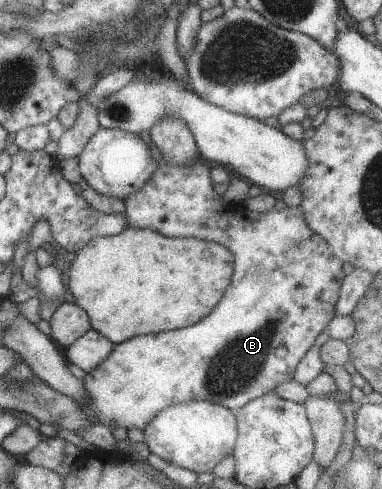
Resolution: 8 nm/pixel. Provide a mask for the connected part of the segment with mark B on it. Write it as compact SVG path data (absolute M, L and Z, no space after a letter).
M201 159L197 160L194 164L181 167L171 165L167 162L159 164L150 179L146 181L146 184L142 185L135 193L132 193L124 199L123 215L125 216L128 226L133 229L148 229L172 238L181 236L199 238L223 245L233 256L233 269L229 285L225 288L224 294L217 302L217 305L215 305L213 313L207 315L205 319L201 319L199 323L195 323L195 325L191 325L191 327L187 326L154 334L135 336L115 344L107 354L107 357L104 357L103 361L99 362L99 365L96 365L90 372L87 372L82 380L79 380L83 386L84 404L82 408L78 408L88 419L89 425L99 423L99 425L109 425L110 429L114 427L123 427L123 429L128 430L135 427L135 429L142 430L167 406L179 402L201 399L203 399L203 401L211 401L211 403L215 403L215 405L235 412L248 401L271 392L272 389L280 383L291 380L299 360L304 356L304 353L309 347L311 347L311 344L315 341L315 337L324 331L327 322L335 316L334 305L337 301L339 284L344 275L341 272L342 262L331 253L330 247L323 241L323 238L319 237L319 235L306 224L304 215L297 207L287 206L285 209L279 211L272 209L265 213L257 213L252 210L247 210L244 203L239 203L237 205L235 203L211 205L212 182L209 179L209 171L212 166L212 164L201 161Z

